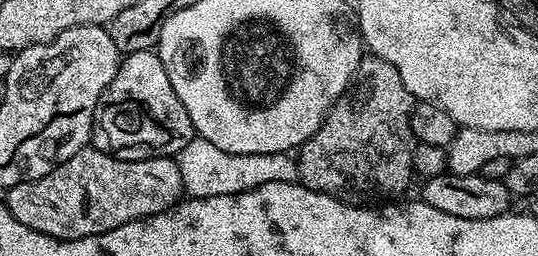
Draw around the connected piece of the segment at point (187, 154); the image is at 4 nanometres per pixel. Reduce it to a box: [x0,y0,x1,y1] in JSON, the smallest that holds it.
[175,137,297,199]

